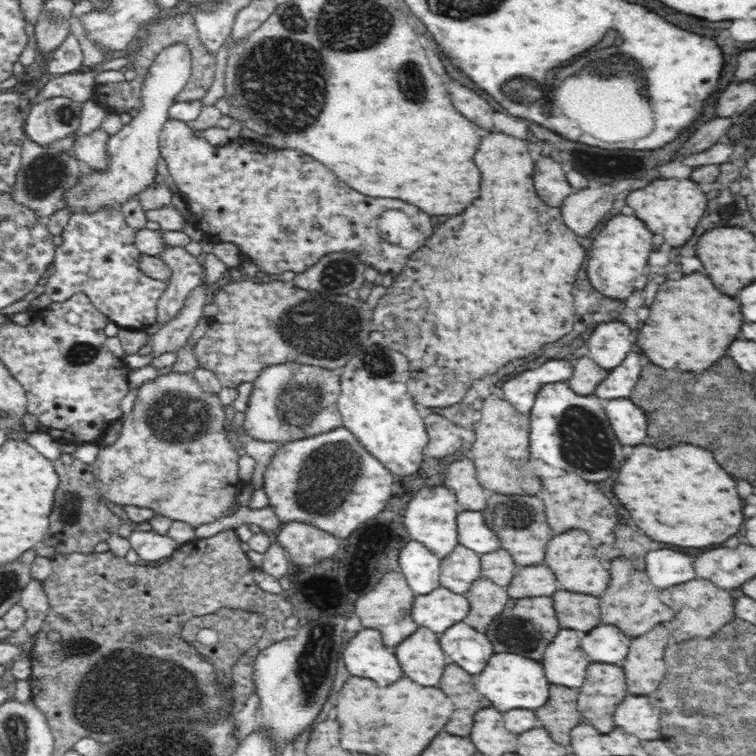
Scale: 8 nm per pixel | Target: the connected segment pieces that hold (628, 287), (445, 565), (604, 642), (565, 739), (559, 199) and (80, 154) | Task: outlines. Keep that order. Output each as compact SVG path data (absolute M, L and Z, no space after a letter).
M614 216L610 218L600 234L594 238L592 248L590 248L590 258L588 258L588 278L592 286L602 292L608 298L628 298L634 292L632 282L644 274L646 262L650 252L654 250L652 242L654 234L644 226L642 220L634 216Z
M460 543L448 557L441 559L440 584L456 594L468 592L472 582L483 577L480 555Z
M600 624L581 636L581 647L591 662L619 665L628 654L632 637L618 627Z
M550 684L546 704L534 711L538 723L551 734L552 740L567 748L570 746L571 730L584 721L577 709L578 694L578 688L566 690Z
M542 156L540 160L536 160L532 178L538 196L552 208L559 209L565 198L575 190L570 186L560 162L556 162L551 156Z
M99 127L98 129L78 137L70 149L76 160L80 160L87 168L98 168L103 171L102 167L107 162L106 147L110 136Z

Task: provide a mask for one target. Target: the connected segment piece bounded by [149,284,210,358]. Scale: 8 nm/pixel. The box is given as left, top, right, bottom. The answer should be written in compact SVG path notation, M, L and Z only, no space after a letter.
M200 284L186 297L180 312L169 320L156 334L150 334L152 356L158 358L169 352L178 353L187 344L200 318L205 317L204 307L208 302L210 287Z

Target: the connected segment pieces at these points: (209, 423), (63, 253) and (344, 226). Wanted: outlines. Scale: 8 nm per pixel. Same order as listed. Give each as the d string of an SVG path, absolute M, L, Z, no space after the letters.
M172 373L166 376L158 376L156 380L150 381L138 389L134 406L130 406L130 410L126 410L126 414L122 419L121 431L118 439L112 445L104 445L100 441L97 442L98 456L92 462L92 473L95 477L96 491L98 492L102 501L108 500L118 506L136 506L140 509L150 509L156 514L167 516L173 521L186 522L187 525L196 528L204 523L212 522L218 517L232 514L230 507L236 503L237 496L242 488L246 485L240 479L238 471L238 453L230 442L227 435L227 424L224 423L225 408L221 404L218 395L208 395L204 393L203 388L196 383L194 374L189 373Z
M104 208L92 216L87 216L87 213L77 213L76 216L69 218L61 234L62 244L56 245L54 249L54 266L52 266L54 273L48 277L44 294L54 302L64 302L73 294L82 292L90 297L96 309L121 329L141 331L152 326L157 320L156 303L168 288L169 281L150 278L139 269L138 257L141 252L135 245L137 230L124 221L124 215L120 210L109 209L107 212Z
M174 119L165 122L159 143L160 154L166 161L167 168L176 183L178 193L184 198L184 203L187 205L189 212L192 212L192 220L228 220L228 222L191 222L191 224L196 226L198 230L202 230L204 236L220 236L220 238L212 238L214 242L231 242L235 244L240 252L246 252L244 256L248 256L258 268L262 268L260 272L266 272L266 274L282 274L288 272L288 270L292 270L296 274L304 273L306 269L312 268L327 254L353 253L364 265L372 266L384 275L390 274L390 276L396 277L405 268L406 262L410 260L410 255L417 253L426 244L426 240L429 240L430 236L434 234L434 228L438 226L438 222L434 222L434 218L430 214L424 214L416 206L410 206L410 204L400 202L400 200L390 200L390 198L368 198L365 194L352 190L328 167L299 150L277 149L269 146L264 141L258 142L245 139L237 139L229 144L214 147L204 138L197 138L194 129L190 128L186 122Z

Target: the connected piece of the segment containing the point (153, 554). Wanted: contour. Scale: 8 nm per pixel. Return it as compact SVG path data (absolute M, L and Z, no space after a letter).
M132 531L128 537L131 548L138 554L140 560L156 562L168 558L178 551L180 544L172 540L167 534L159 535L152 531Z

